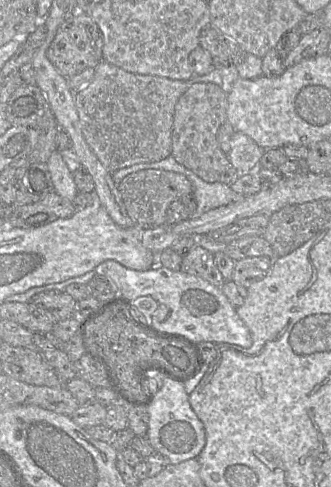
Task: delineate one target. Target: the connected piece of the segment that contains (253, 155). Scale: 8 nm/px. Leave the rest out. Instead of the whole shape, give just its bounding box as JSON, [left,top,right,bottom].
[228,132,264,174]

